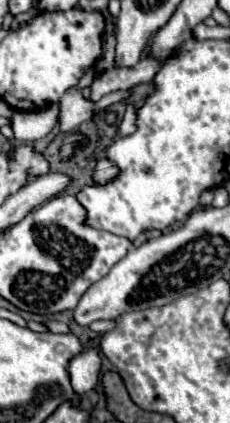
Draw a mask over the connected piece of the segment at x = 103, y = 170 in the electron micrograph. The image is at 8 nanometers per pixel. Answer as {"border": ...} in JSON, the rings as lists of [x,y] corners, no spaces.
{"border":[[[100,159],[98,165],[90,173],[90,179],[92,179],[94,185],[106,185],[106,183],[114,181],[118,175],[120,175],[120,169],[118,169],[118,165],[114,161]]]}

